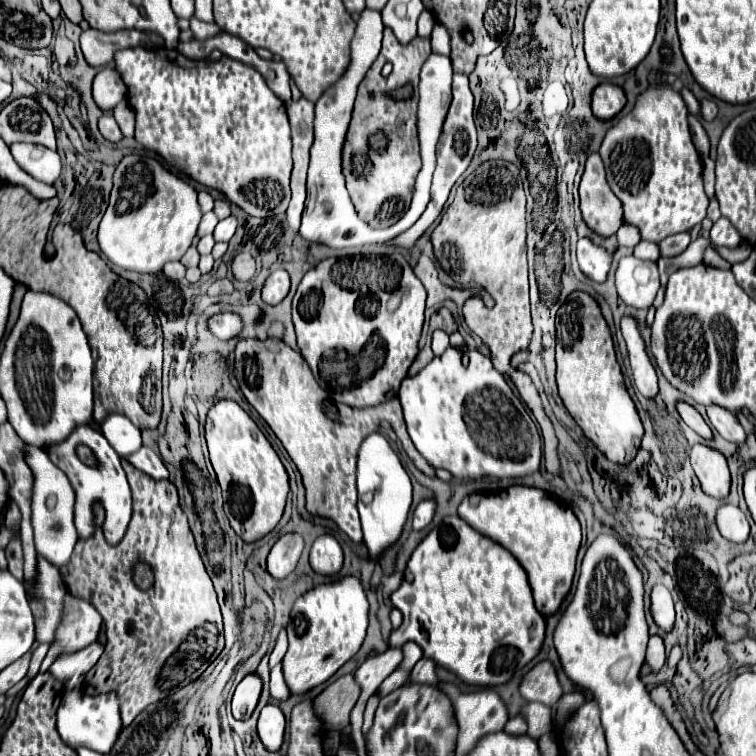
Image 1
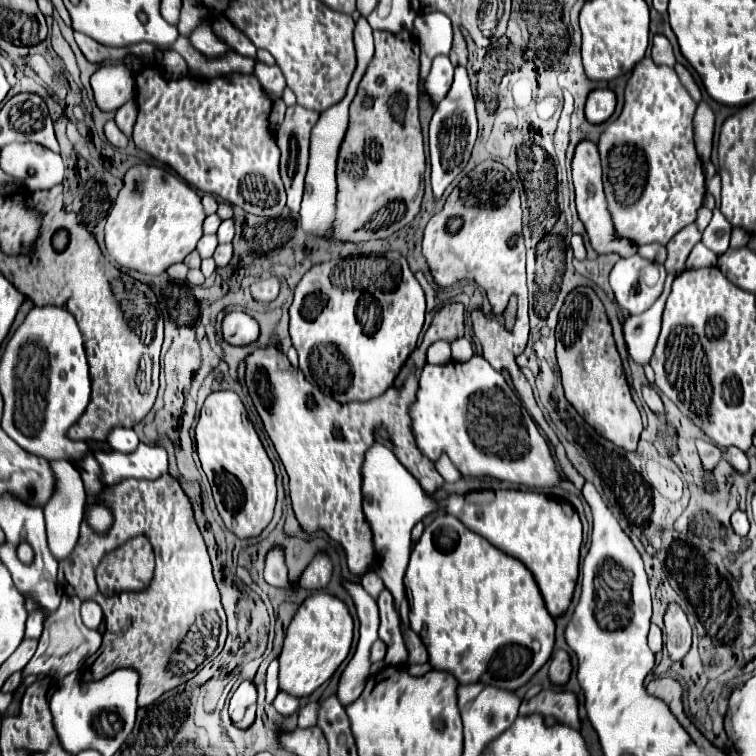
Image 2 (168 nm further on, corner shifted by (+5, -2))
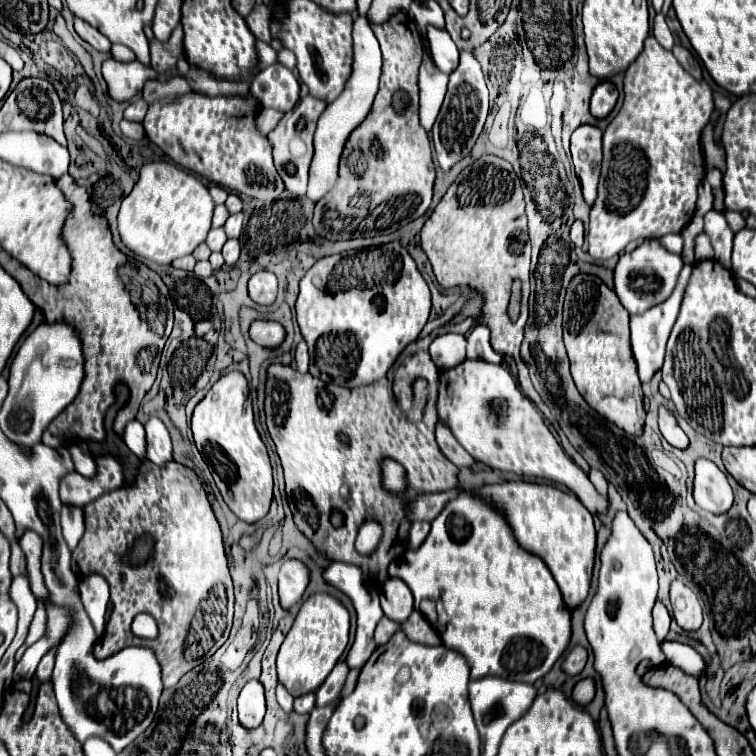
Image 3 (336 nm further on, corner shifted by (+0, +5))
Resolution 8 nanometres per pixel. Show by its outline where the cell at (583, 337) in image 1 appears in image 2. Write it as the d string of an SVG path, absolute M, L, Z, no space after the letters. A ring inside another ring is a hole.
M578 286L566 296L556 326L556 354L568 402L600 436L624 450L636 450L642 432L640 412L626 382L612 326L600 298L590 286Z

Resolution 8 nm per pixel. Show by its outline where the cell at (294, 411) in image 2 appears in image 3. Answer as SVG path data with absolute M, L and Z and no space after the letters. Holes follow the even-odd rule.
M429 355L419 361L425 361L419 377L429 383L429 399L423 415L415 421L403 413L395 413L395 397L387 379L373 385L347 389L327 385L311 373L303 375L289 365L273 363L267 369L267 429L281 457L295 525L321 553L333 561L359 565L367 583L375 581L377 585L383 585L389 563L403 555L407 543L407 537L401 535L401 525L405 519L401 501L381 489L381 459L391 457L401 461L401 465L407 469L407 479L417 493L437 493L457 487L459 469L441 453L435 441L439 369L433 365ZM331 511L341 511L345 517L339 529L335 529L329 521ZM369 517L381 521L385 531L385 549L375 549L369 557L365 557L355 551L355 537L361 521L369 521Z

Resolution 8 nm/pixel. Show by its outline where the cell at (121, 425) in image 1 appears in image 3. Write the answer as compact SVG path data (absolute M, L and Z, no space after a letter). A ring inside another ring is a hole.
M139 421L127 423L127 427L123 431L123 441L137 457L145 455L145 429Z

